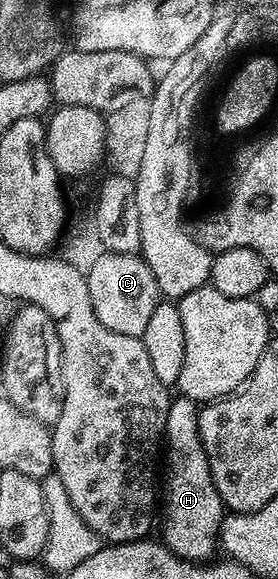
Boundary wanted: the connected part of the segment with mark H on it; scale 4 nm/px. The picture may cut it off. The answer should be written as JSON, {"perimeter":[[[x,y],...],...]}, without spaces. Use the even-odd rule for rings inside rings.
{"perimeter":[[[176,396],[169,401],[162,439],[166,447],[162,458],[162,541],[179,558],[207,563],[218,550],[220,523],[226,517],[226,507],[222,496],[218,496],[218,488],[214,488],[214,476],[210,476],[210,464],[198,428],[199,419],[197,403],[189,398]]]}

